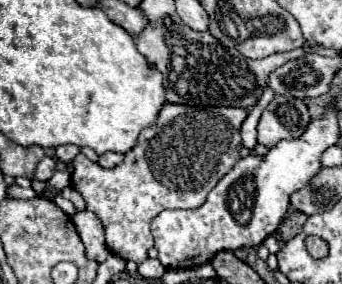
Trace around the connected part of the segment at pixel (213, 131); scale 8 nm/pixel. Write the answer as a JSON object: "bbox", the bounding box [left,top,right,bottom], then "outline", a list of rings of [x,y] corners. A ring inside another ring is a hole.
{"bbox":[72,105,246,263],"outline":[[[164,105],[156,123],[142,129],[136,145],[126,153],[124,161],[114,169],[104,169],[98,163],[90,161],[84,153],[78,153],[72,161],[72,185],[82,193],[86,201],[86,209],[94,211],[104,229],[106,229],[106,245],[108,249],[134,263],[142,263],[148,259],[148,249],[154,247],[150,223],[156,213],[164,209],[196,209],[200,207],[212,187],[232,169],[232,165],[240,159],[240,125],[246,119],[244,109],[236,107],[208,107],[196,109],[188,105]]]}

